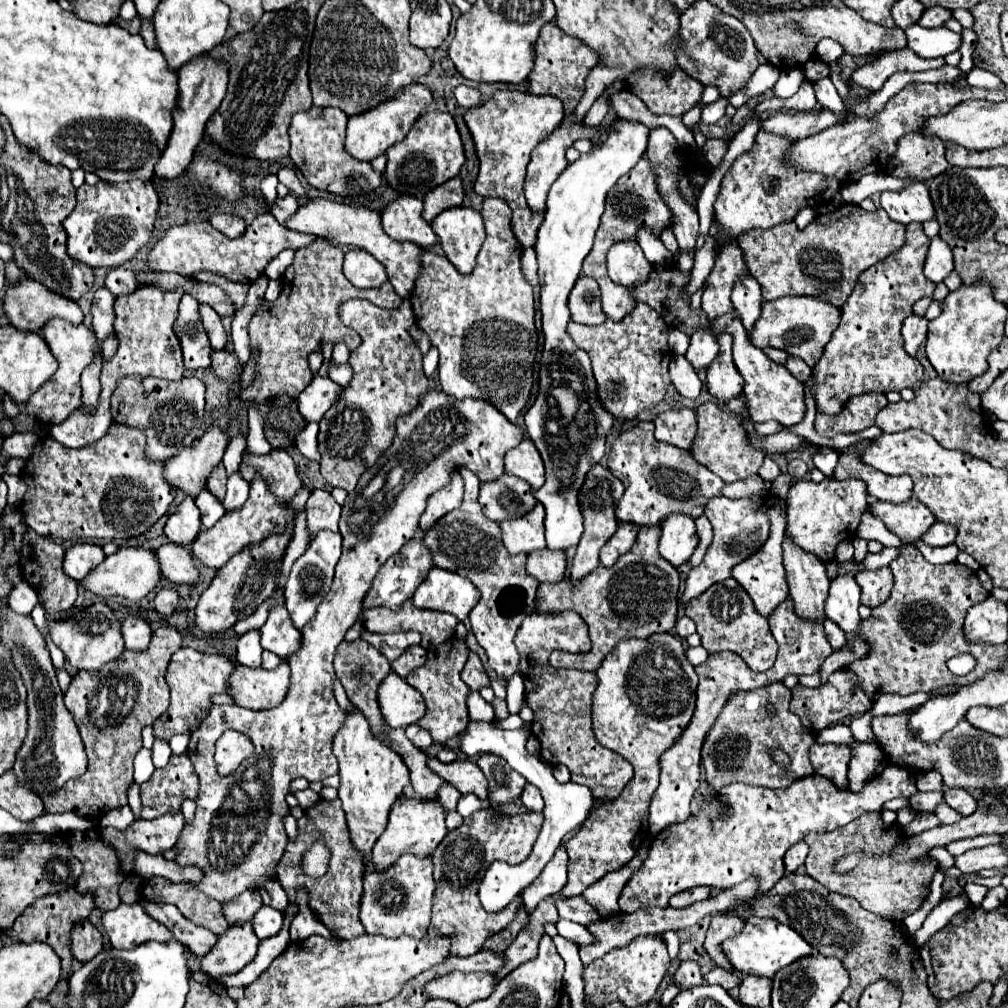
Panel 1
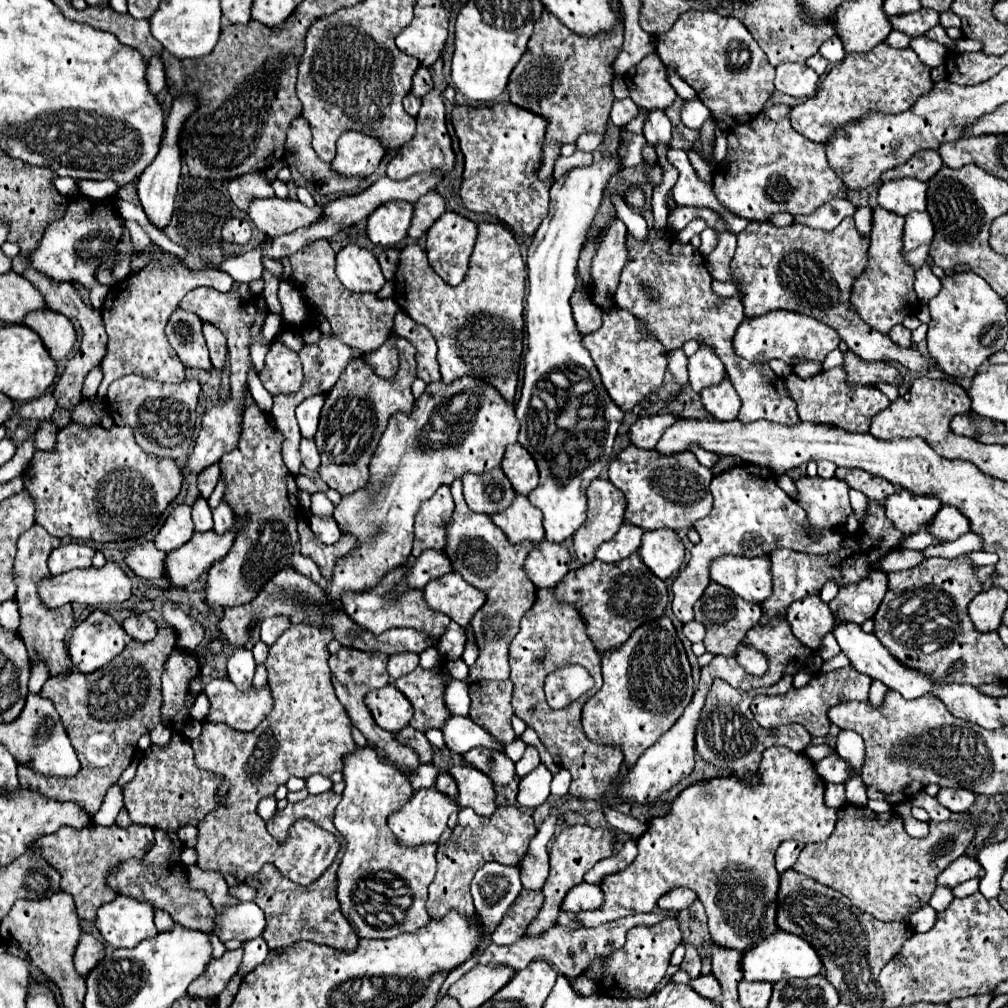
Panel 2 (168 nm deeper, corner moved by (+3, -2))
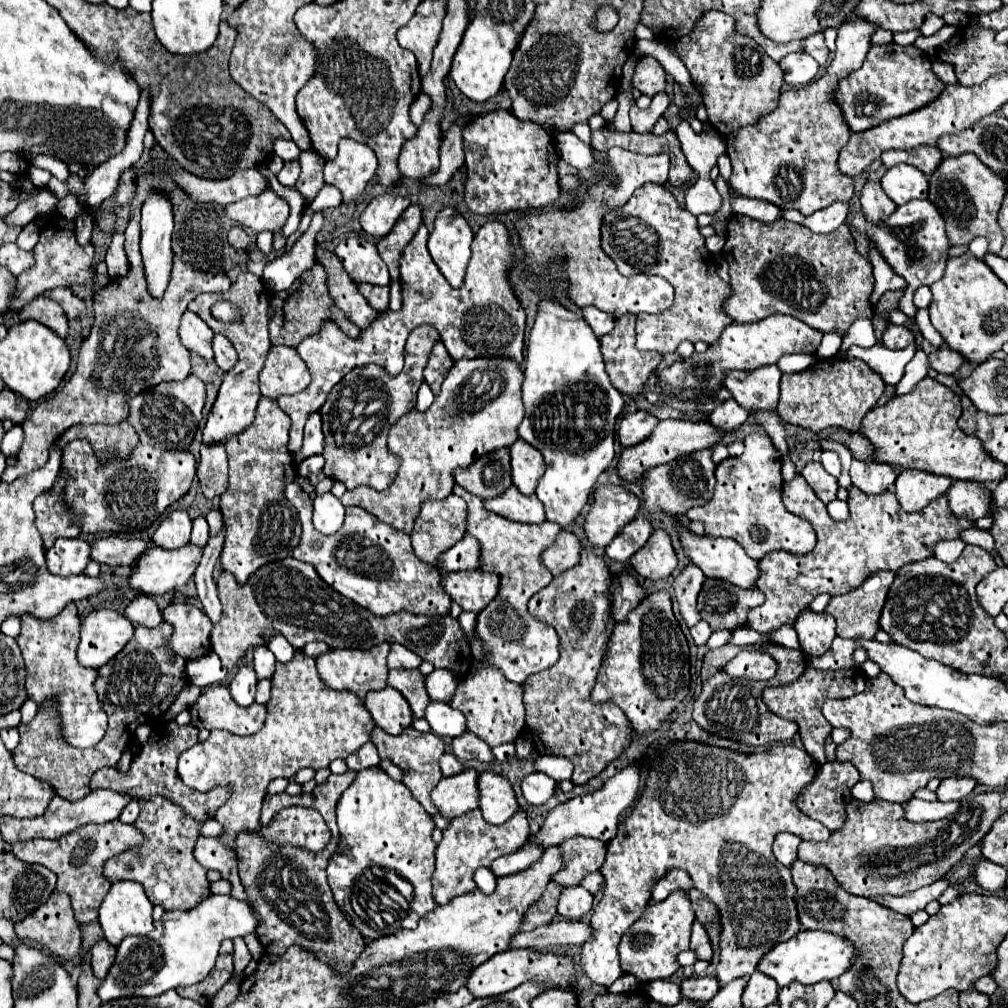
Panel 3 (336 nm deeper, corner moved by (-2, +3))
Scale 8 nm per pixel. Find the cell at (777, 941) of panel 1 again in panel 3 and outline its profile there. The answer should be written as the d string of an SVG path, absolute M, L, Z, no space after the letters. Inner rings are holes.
M799 931L793 939L779 943L771 951L767 951L757 963L757 971L773 977L779 983L779 987L789 985L791 981L811 985L821 979L825 981L837 979L843 971L847 971L853 965L853 961L855 961L855 949L847 939L825 931Z

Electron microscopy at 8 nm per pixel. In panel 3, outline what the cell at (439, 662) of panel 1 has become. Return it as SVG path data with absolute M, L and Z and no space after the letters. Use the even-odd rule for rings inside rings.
M393 669L389 671L387 683L397 691L401 691L401 695L409 701L415 717L425 715L425 707L431 703L431 697L427 695L427 689L425 689L425 675L419 669L411 669L411 671Z

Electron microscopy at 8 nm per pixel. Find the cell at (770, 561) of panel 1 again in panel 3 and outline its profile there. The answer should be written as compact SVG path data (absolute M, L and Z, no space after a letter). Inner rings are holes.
M679 529L679 535L681 535L681 543L685 547L685 553L687 557L699 565L699 569L707 575L707 577L713 577L713 579L725 579L741 589L749 589L749 587L755 587L755 579L757 575L761 573L759 571L759 561L757 559L751 559L749 555L745 555L743 547L739 547L737 541L733 539L723 539L723 537L717 537L717 539L709 539L707 535L703 537L697 537L693 535L691 531L683 531Z

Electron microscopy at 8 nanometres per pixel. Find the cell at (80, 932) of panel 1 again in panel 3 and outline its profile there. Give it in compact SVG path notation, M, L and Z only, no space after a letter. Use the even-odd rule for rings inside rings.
M101 939L101 941L97 941L97 943L89 949L87 955L89 955L89 961L91 961L91 971L93 971L93 975L95 975L97 979L105 979L111 963L113 963L113 959L115 959L115 947L113 947L109 941Z

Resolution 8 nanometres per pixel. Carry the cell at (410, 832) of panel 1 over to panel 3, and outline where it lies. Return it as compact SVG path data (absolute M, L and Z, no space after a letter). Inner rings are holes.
M465 769L459 775L441 779L431 791L433 805L441 817L453 819L477 809L477 771Z

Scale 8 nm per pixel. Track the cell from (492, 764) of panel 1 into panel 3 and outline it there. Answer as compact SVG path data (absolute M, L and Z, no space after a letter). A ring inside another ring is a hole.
M469 731L465 735L453 739L453 753L461 761L469 761L469 759L477 759L481 763L493 763L495 761L491 747L483 739L479 739L477 735L473 735Z

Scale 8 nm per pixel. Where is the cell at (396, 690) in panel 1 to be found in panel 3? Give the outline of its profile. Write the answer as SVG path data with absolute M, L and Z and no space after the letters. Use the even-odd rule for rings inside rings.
M385 687L381 691L369 691L365 699L365 707L371 713L377 727L389 731L391 735L401 733L413 721L413 711L405 697L393 687Z

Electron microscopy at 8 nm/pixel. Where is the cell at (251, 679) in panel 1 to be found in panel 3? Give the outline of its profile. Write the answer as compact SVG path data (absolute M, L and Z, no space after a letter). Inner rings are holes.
M211 685L201 693L197 703L191 707L191 715L197 715L197 727L205 729L225 729L237 735L253 735L257 733L267 717L267 707L253 703L251 707L237 707L233 697L229 695L227 685Z

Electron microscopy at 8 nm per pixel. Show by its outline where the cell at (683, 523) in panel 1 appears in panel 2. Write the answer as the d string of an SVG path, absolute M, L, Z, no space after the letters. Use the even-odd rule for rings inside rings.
M660 528L644 534L638 554L654 576L666 580L680 570L684 562L684 544L674 530Z

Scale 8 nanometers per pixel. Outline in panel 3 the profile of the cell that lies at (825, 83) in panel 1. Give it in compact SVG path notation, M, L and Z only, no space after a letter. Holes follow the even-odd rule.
M791 53L787 57L783 57L779 61L783 75L785 75L785 83L793 85L793 87L803 87L815 81L815 75L819 71L819 63L815 59L811 59L811 55L807 53Z

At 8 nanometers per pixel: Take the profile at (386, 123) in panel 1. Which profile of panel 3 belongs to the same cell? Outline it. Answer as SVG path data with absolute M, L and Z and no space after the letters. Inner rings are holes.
M341 139L337 157L333 161L325 161L323 171L325 171L325 183L335 185L343 193L343 203L349 203L349 201L357 199L363 193L363 189L367 187L367 183L375 177L377 157L375 157L375 151L371 147L367 147L365 143L359 143L353 139Z

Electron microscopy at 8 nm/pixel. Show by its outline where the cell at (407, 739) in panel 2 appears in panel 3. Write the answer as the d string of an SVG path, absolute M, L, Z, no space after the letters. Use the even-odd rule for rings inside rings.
M375 727L373 733L371 733L371 741L377 745L381 759L389 759L389 761L393 761L397 767L401 767L405 771L403 783L411 789L413 797L425 807L425 811L435 815L437 809L433 807L429 793L443 779L441 769L439 769L439 759L445 753L443 739L439 735L433 735L433 733L421 733L421 731L413 729L413 727L407 727L401 735L389 735L383 729Z

